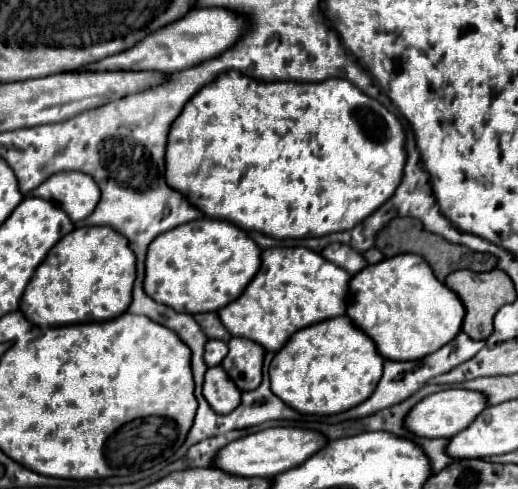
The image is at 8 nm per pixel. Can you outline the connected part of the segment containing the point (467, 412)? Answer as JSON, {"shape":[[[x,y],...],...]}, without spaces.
{"shape":[[[451,388],[441,390],[437,394],[427,396],[421,400],[405,418],[405,426],[415,432],[417,436],[425,438],[453,438],[453,434],[459,434],[465,430],[483,410],[487,408],[487,396],[477,390],[463,390],[463,388]]]}

